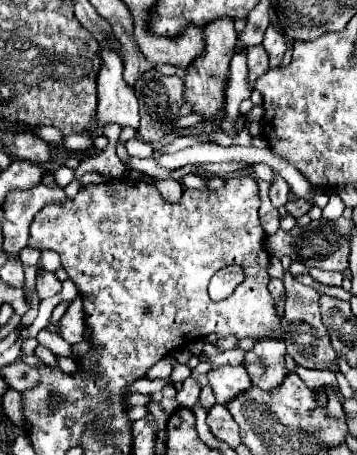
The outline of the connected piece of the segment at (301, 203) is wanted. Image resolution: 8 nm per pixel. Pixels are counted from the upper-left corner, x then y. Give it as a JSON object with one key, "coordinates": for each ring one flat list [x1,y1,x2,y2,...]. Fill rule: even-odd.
{"coordinates":[[289,197,289,201,287,201,287,211,293,215,293,217,301,217,301,215,305,215,309,209,311,209,311,203,309,201,305,201,305,199,299,199,299,197]]}

